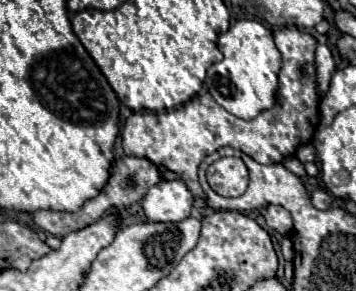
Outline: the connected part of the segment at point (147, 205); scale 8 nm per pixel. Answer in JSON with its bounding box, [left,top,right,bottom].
[143,181,193,223]

